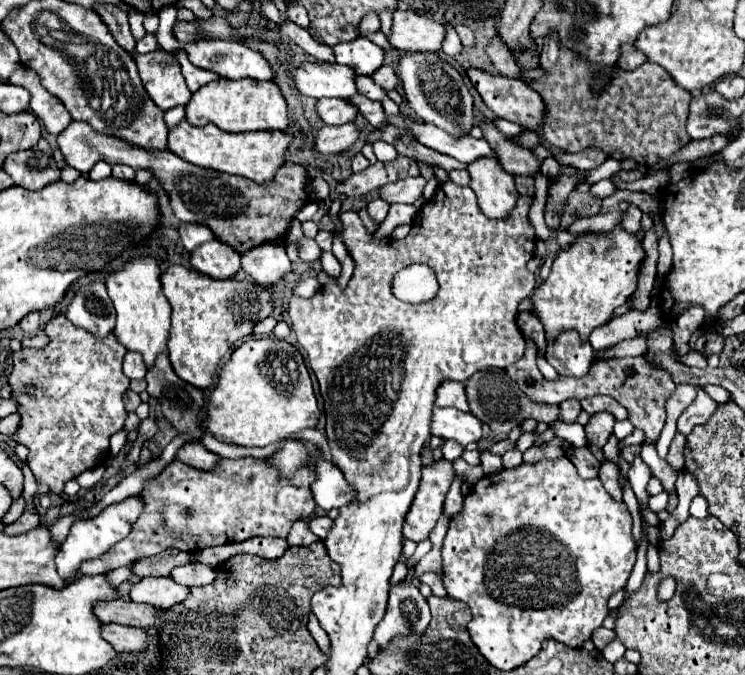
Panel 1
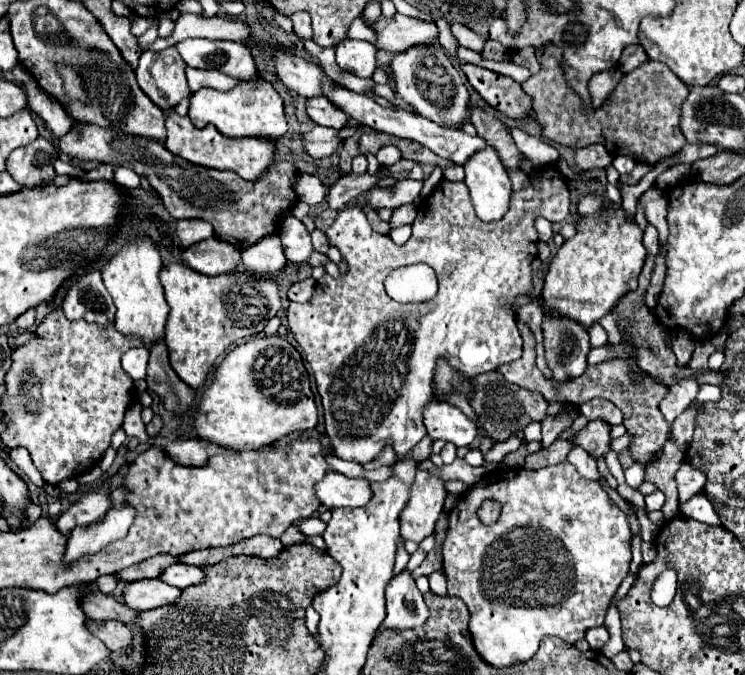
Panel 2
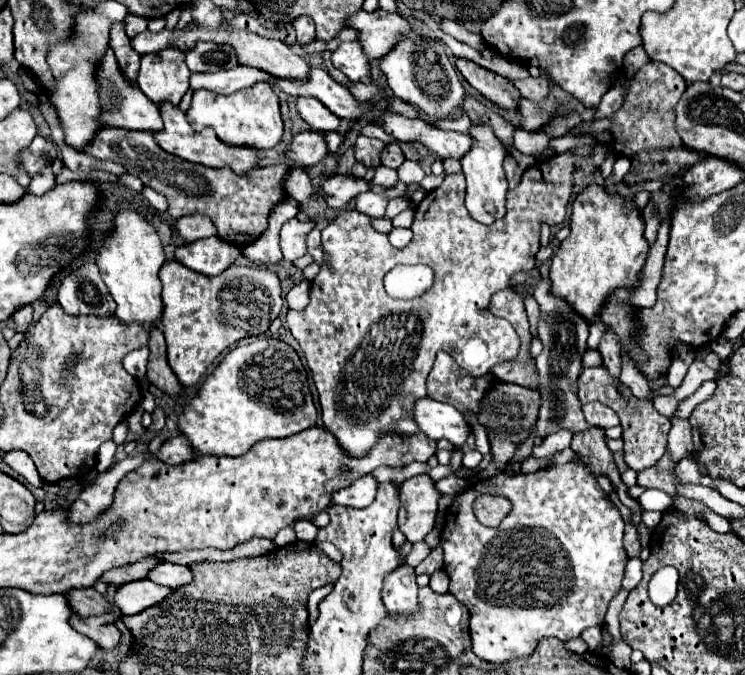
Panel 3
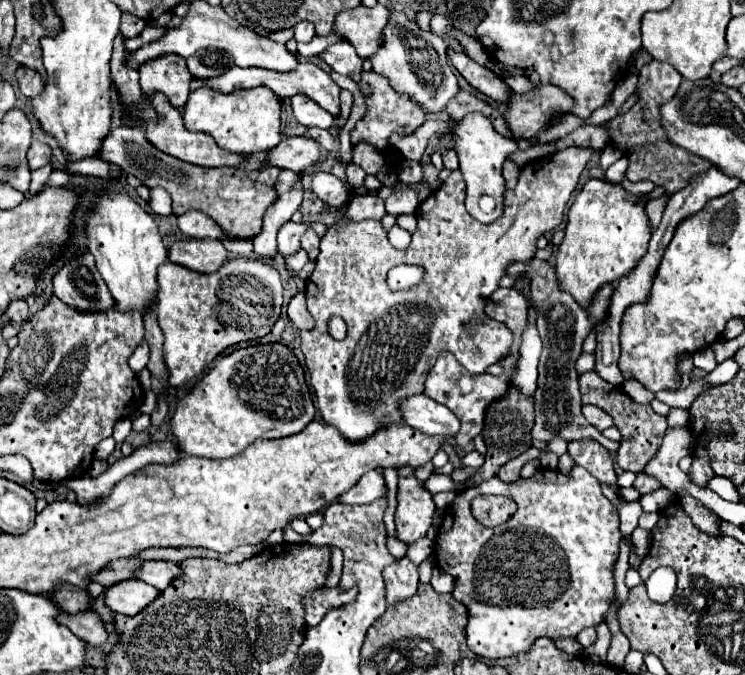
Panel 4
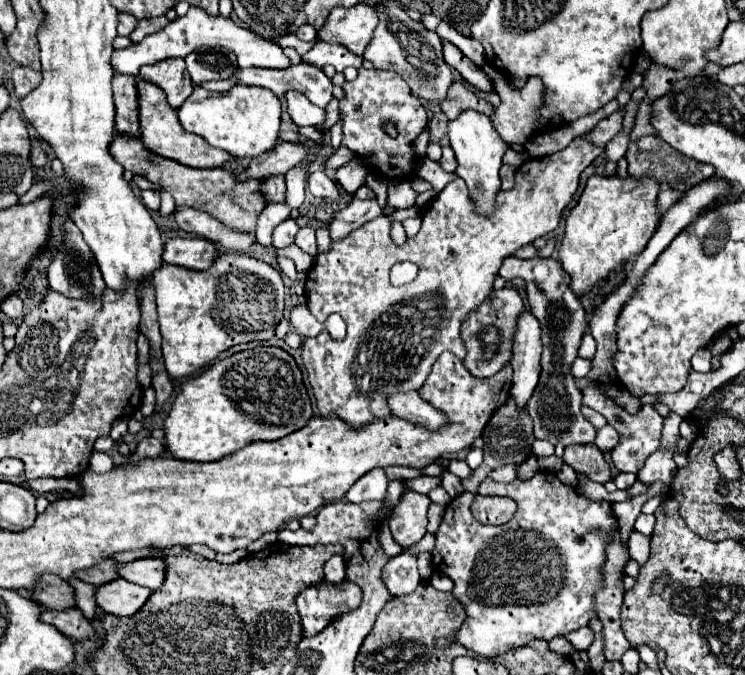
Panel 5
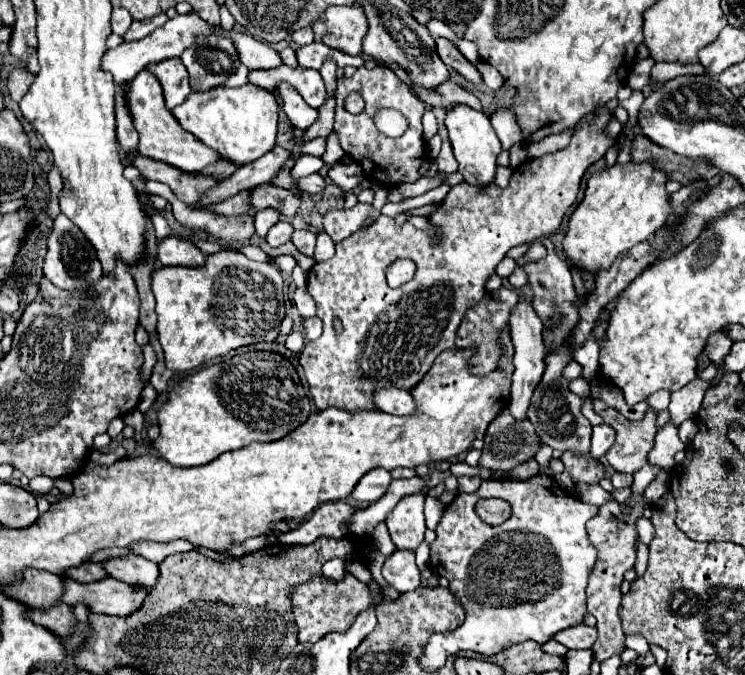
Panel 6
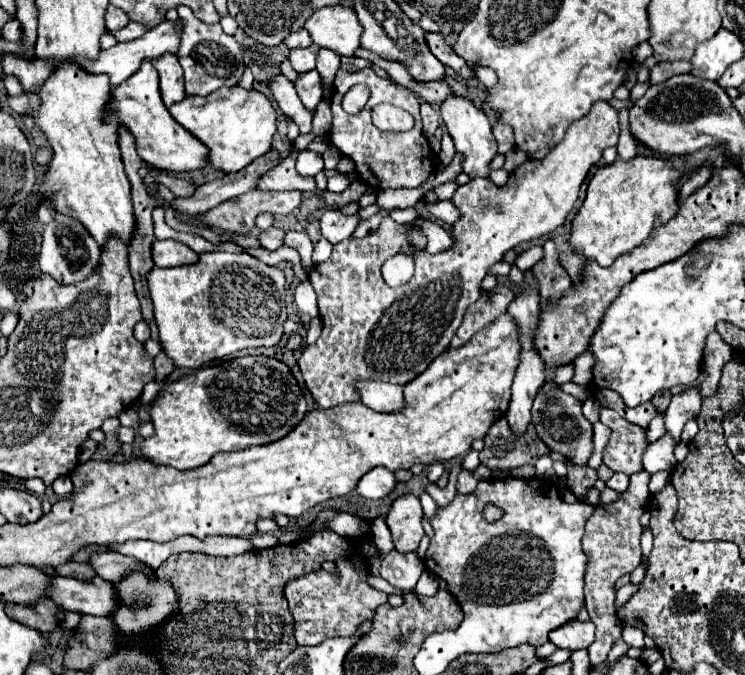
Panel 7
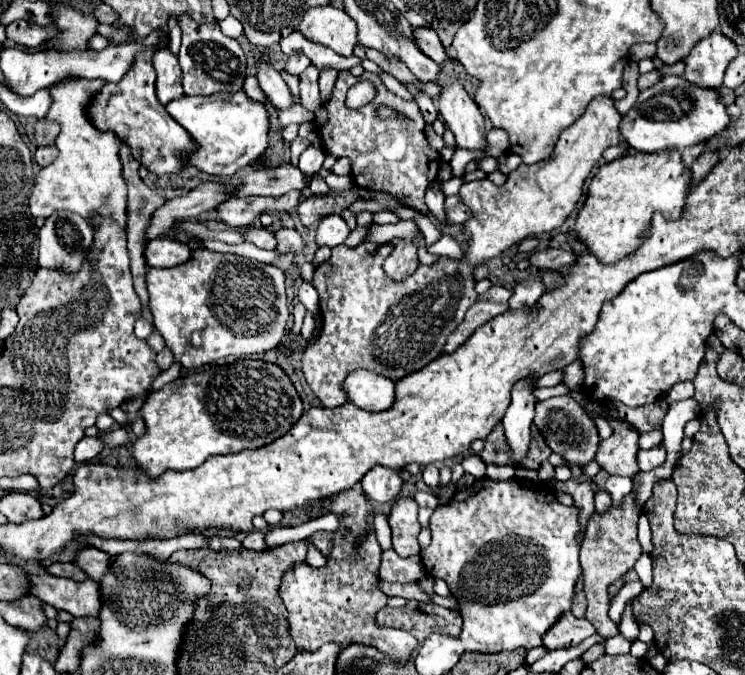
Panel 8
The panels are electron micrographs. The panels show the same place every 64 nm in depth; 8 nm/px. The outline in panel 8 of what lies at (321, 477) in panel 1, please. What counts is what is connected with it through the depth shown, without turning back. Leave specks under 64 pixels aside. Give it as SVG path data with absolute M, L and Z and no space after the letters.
M374 466L362 480L366 496L380 504L392 502L400 494L402 484L404 484L404 480L400 478L400 474L396 470L383 466Z

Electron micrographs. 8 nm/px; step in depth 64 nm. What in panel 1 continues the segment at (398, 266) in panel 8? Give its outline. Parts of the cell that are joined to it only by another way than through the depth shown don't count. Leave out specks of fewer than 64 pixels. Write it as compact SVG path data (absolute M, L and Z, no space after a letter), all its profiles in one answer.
M410 264L394 274L392 278L392 294L400 302L420 304L428 302L436 296L438 282L436 274L426 264Z

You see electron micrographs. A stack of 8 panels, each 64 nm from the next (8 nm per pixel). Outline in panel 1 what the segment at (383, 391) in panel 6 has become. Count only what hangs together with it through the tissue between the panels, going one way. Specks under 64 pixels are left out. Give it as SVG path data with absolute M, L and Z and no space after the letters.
M438 408L432 410L432 436L442 440L454 440L462 446L470 442L478 442L482 436L482 424L470 412L462 412L458 408Z

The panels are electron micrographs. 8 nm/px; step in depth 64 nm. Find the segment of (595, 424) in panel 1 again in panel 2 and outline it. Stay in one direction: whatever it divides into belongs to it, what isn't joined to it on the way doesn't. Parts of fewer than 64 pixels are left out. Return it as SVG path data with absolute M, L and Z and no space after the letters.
M588 422L588 426L576 434L572 444L584 448L596 460L604 458L610 450L610 426L604 422Z

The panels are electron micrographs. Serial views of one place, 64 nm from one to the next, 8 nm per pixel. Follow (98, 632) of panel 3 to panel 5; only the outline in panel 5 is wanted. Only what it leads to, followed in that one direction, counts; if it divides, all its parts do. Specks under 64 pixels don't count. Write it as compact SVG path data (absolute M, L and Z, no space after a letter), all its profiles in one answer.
M78 608L44 610L40 614L40 620L52 624L54 628L58 628L70 640L86 640L86 638L94 636L94 630L92 630L90 622L82 616L82 612Z

